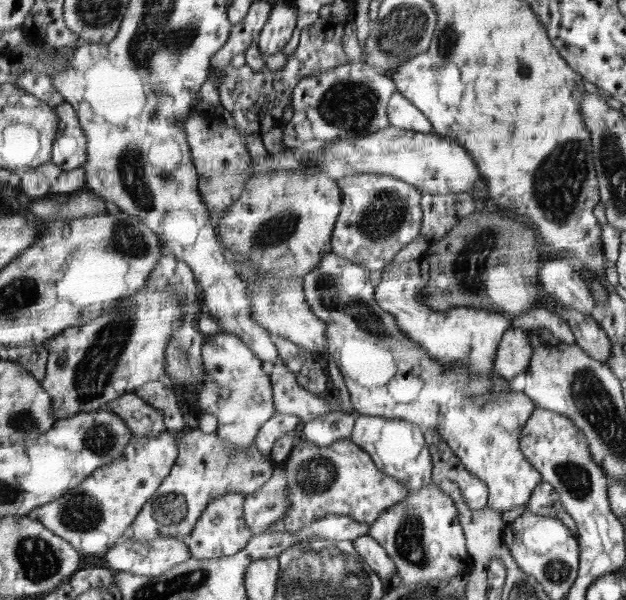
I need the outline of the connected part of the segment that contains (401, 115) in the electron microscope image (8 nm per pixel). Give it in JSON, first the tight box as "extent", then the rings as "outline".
{"extent":[387,92,434,133],"outline":[[[399,92],[391,96],[387,110],[388,118],[390,118],[389,126],[403,130],[423,131],[424,133],[434,132],[434,126],[430,119]]]}

